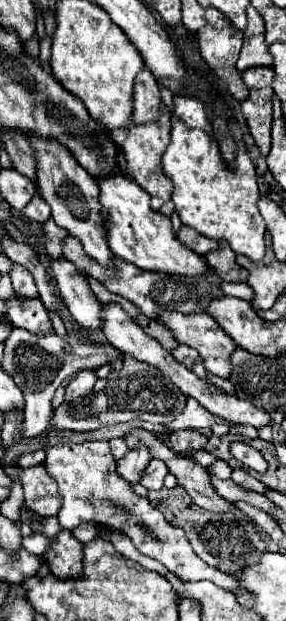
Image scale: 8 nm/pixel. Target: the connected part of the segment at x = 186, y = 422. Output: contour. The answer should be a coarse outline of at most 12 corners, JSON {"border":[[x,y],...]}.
{"border":[[187,399],[187,407],[167,427],[175,429],[205,429],[211,423],[229,423],[211,415],[195,399]]}

